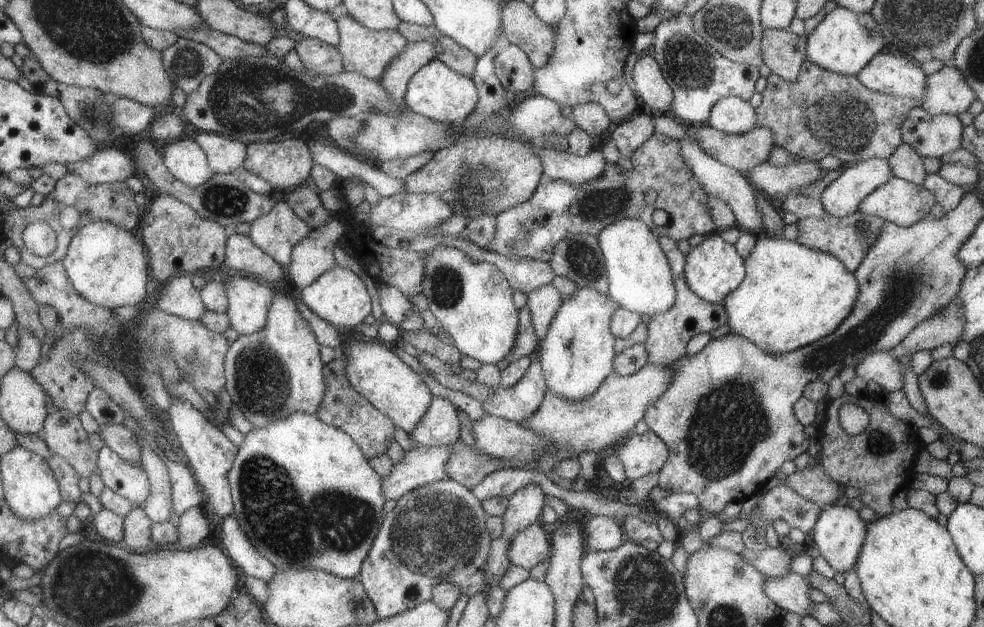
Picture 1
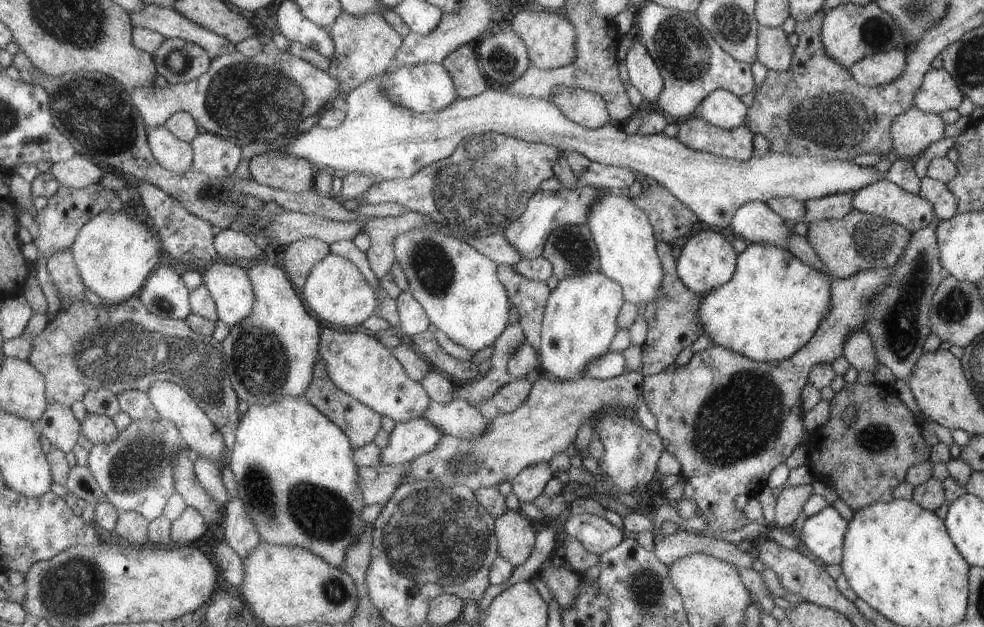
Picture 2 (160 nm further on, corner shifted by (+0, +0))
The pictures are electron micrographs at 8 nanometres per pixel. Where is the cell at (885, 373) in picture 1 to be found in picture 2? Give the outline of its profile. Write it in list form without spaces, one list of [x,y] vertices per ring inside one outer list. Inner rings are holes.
[[[851,329],[842,343],[842,355],[855,370],[872,372],[879,363],[869,337],[861,329]]]

